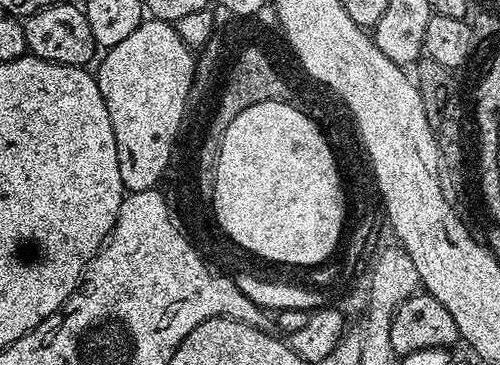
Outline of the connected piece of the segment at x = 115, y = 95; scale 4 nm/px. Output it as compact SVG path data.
M148 18L140 23L134 34L118 42L118 46L107 49L103 55L99 57L100 69L95 69L94 75L98 90L102 90L106 110L110 110L110 126L114 126L114 138L118 146L118 170L122 170L122 182L128 192L141 192L157 187L172 160L176 138L181 135L179 124L186 115L187 96L196 76L193 49L188 48L186 42L182 42L176 32L175 23Z

